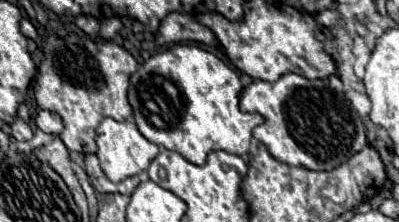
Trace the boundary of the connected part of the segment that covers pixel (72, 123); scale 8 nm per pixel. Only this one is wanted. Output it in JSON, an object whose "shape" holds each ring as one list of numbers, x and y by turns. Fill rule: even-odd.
{"shape":[[54,33,46,39,42,63,34,81,34,97,38,107,62,117,64,131,60,133,60,139,70,151,94,153,94,135,100,121,104,117,124,121,132,115,126,91,136,67,136,59,114,41,90,39,84,33,68,33,66,37,58,37]]}

